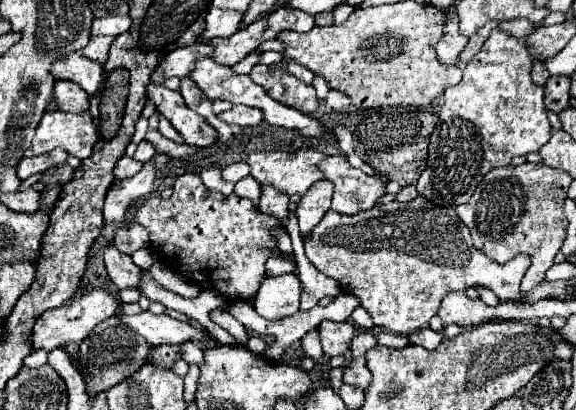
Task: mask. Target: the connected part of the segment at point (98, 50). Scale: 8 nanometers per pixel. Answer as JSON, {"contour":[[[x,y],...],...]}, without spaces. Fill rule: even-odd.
{"contour":[[[112,36],[92,38],[92,40],[88,42],[88,46],[82,50],[82,54],[84,54],[86,58],[92,58],[92,60],[96,60],[96,62],[104,64],[104,62],[108,60],[108,48],[110,48],[112,40],[114,40]]]}

